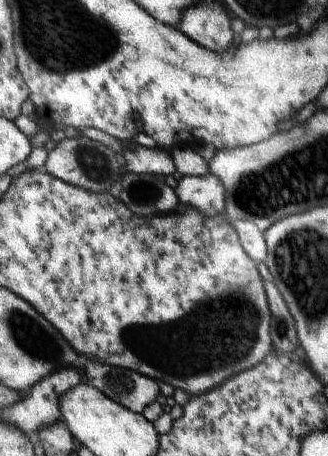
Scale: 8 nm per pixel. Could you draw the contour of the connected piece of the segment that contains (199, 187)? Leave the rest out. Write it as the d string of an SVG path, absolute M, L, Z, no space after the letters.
M208 173L203 177L182 177L175 188L179 202L201 211L203 215L222 215L225 212L225 188L222 181Z

